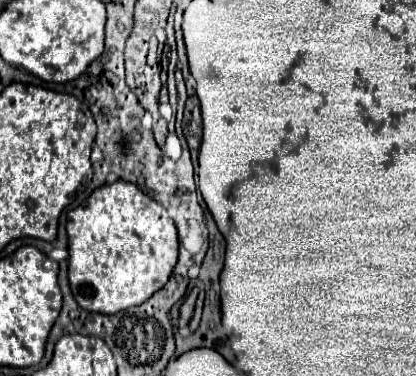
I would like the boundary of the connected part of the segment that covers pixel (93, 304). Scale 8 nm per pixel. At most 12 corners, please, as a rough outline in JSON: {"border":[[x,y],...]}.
{"border":[[125,180],[67,214],[71,292],[115,314],[167,284],[167,210]]}

